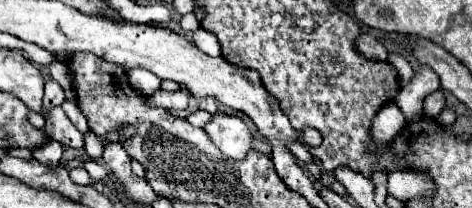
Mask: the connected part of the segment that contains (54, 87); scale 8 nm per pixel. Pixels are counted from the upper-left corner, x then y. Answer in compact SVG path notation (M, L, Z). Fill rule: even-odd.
M48 80L46 82L46 92L44 92L44 106L46 108L52 108L52 106L62 104L64 100L66 100L64 88L56 80Z

